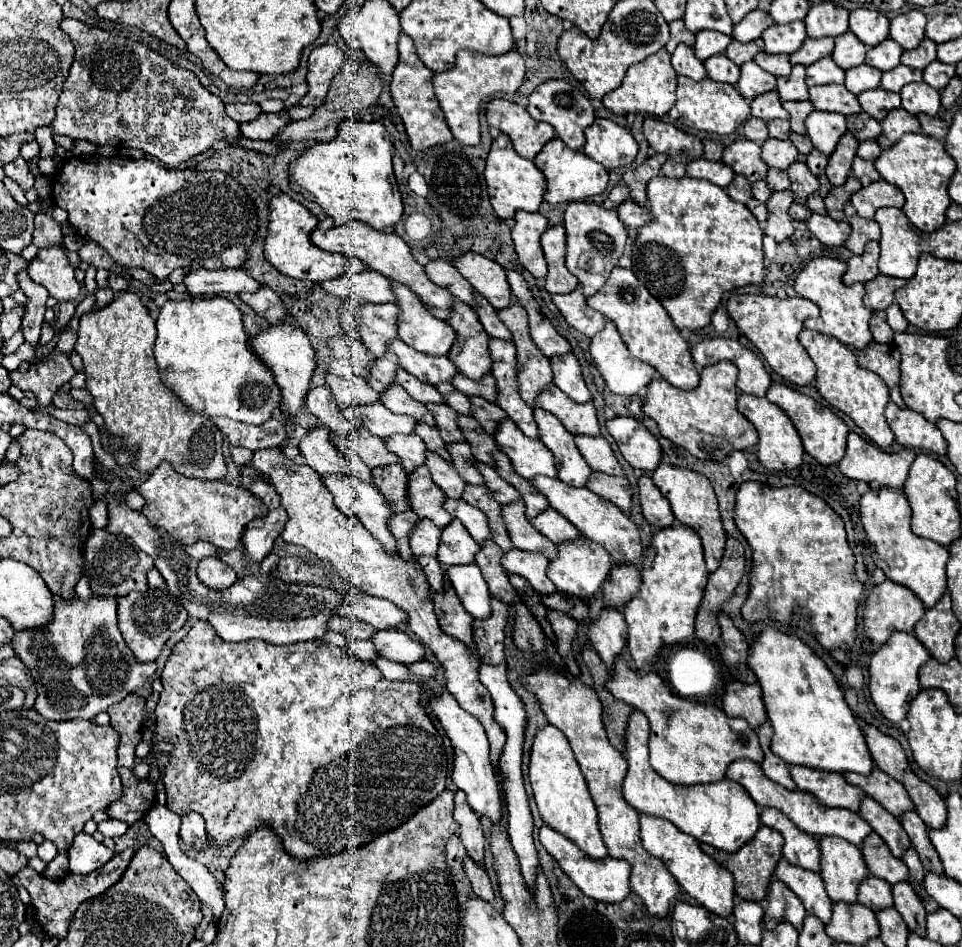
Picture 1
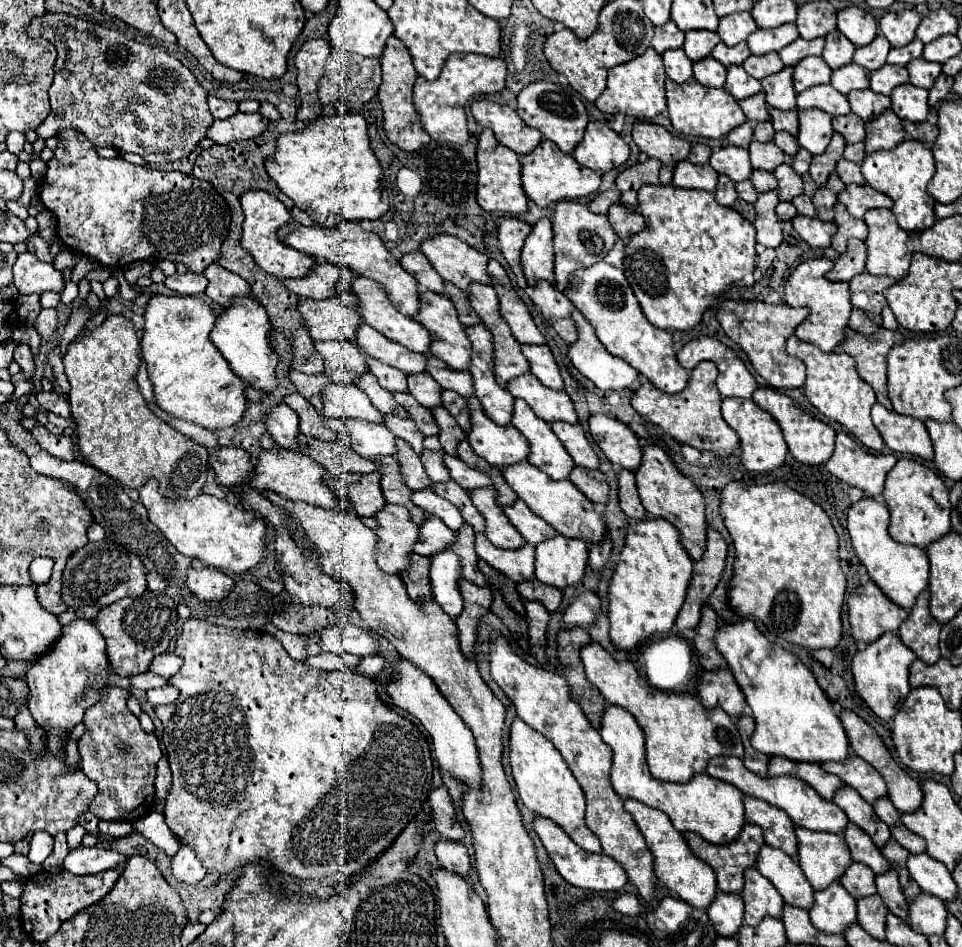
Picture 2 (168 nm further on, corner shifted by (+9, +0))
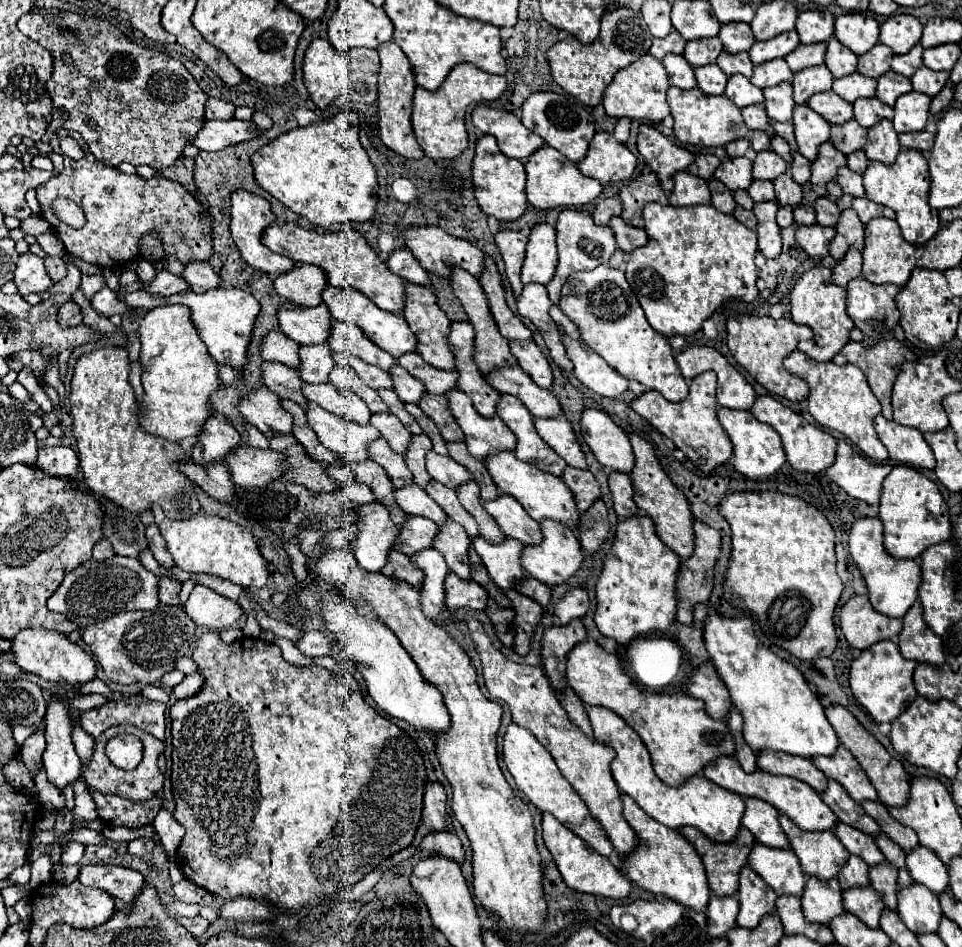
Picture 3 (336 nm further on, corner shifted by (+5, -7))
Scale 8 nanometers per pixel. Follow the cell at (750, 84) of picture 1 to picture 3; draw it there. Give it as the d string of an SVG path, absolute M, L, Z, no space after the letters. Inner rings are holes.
M734 74L734 76L728 78L728 86L726 86L726 92L724 92L724 94L726 94L738 108L764 102L762 90L758 90L746 76L738 76L738 74Z

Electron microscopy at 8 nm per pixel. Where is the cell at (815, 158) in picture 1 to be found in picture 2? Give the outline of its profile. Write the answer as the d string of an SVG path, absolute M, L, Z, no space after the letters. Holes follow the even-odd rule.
M798 149L798 153L794 155L794 161L792 161L792 169L798 175L804 175L808 171L808 167L810 167L810 161L812 161L812 155L806 149Z

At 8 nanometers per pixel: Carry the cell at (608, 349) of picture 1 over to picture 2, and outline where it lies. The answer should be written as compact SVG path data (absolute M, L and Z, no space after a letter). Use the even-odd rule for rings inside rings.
M574 311L570 319L578 329L578 339L568 347L570 363L602 391L630 387L636 381L638 371L626 361L606 353L598 337L594 337L594 329L590 329L590 323L578 311Z

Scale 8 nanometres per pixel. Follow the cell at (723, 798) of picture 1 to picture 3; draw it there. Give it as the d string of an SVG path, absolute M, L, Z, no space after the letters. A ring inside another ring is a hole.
M588 706L586 708L594 738L602 744L610 744L616 750L616 758L612 762L612 776L620 788L620 792L628 794L630 798L636 800L636 804L654 820L662 822L664 826L678 830L684 826L694 826L698 828L706 838L714 842L730 842L738 830L740 830L740 820L744 812L744 798L720 788L718 784L706 780L704 776L692 776L684 786L680 788L670 788L652 770L650 764L650 754L640 740L640 736L612 710L602 708L602 706Z

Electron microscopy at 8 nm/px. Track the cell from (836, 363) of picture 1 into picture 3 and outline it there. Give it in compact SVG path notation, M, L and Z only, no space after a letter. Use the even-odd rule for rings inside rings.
M794 350L784 358L784 366L788 372L796 372L802 376L808 386L810 386L810 396L808 396L808 412L814 416L814 420L828 428L844 434L850 438L868 458L872 460L888 460L886 446L878 440L878 434L872 426L872 420L876 414L880 414L880 402L868 388L866 376L862 370L854 364L834 364L834 362L816 362L810 360L804 352Z

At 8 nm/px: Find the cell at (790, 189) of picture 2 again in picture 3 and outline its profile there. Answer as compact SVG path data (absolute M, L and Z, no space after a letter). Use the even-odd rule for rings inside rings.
M782 174L774 180L776 202L780 206L798 206L802 202L802 186L792 180L790 174Z

